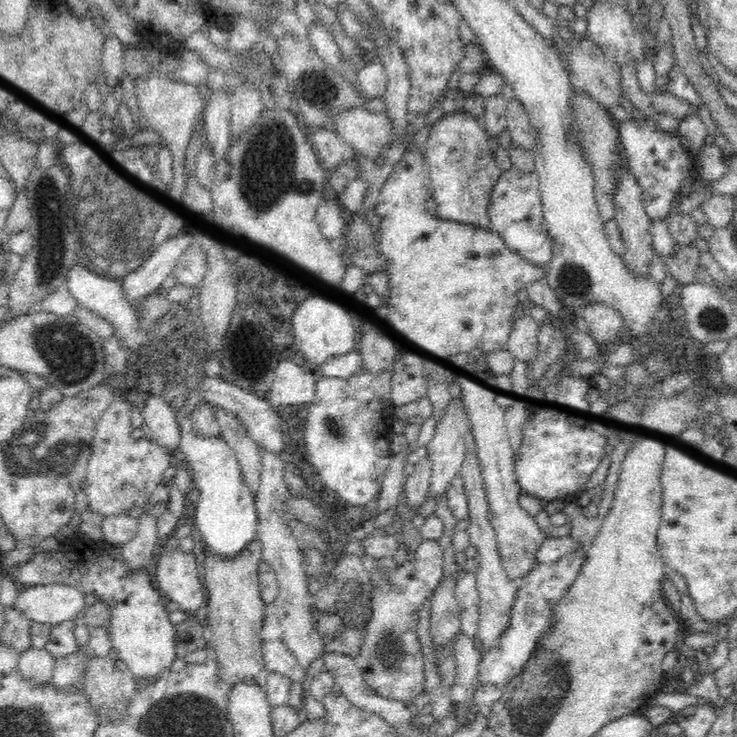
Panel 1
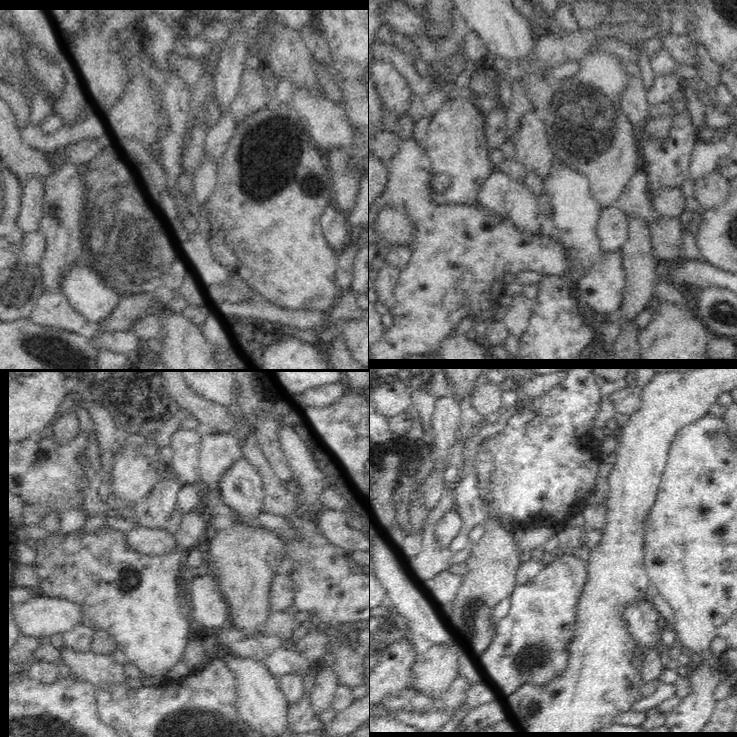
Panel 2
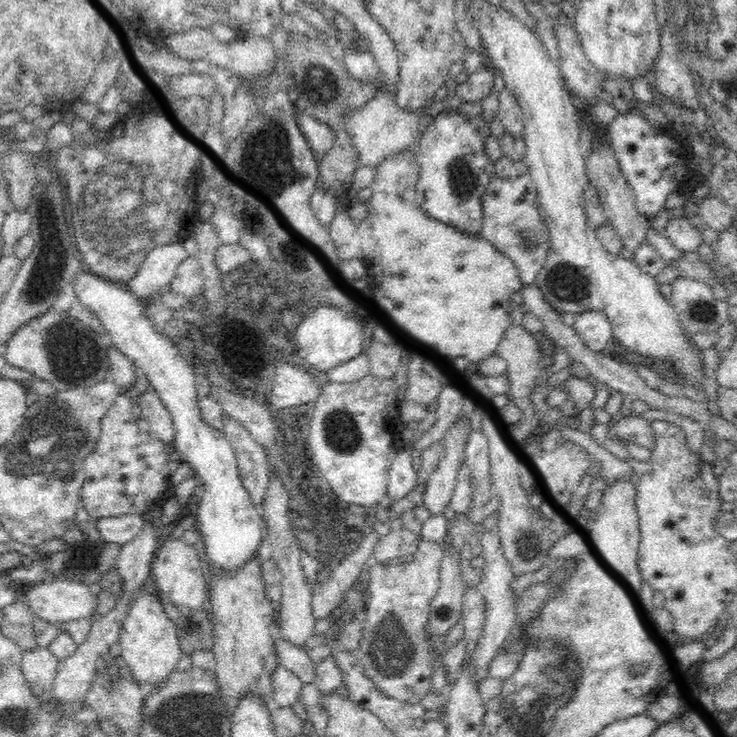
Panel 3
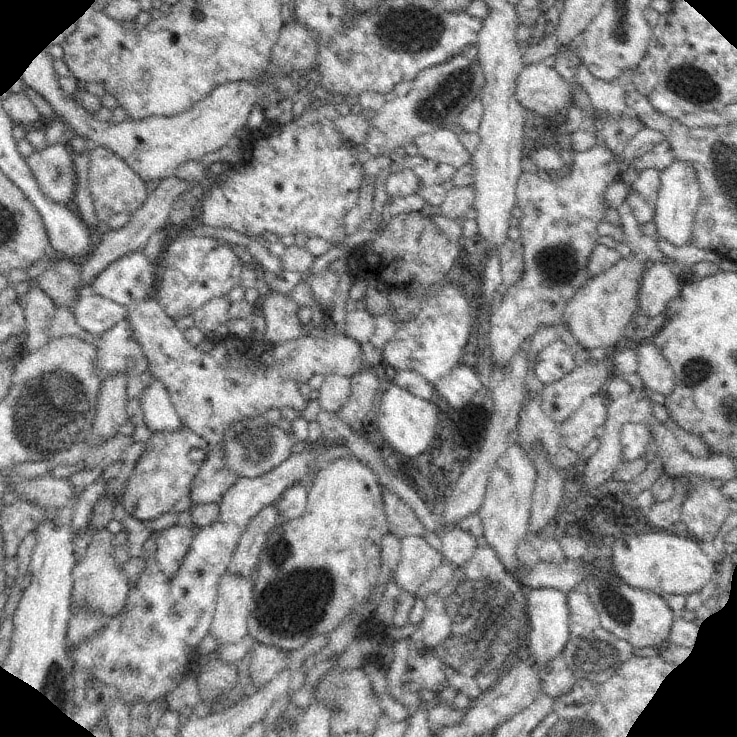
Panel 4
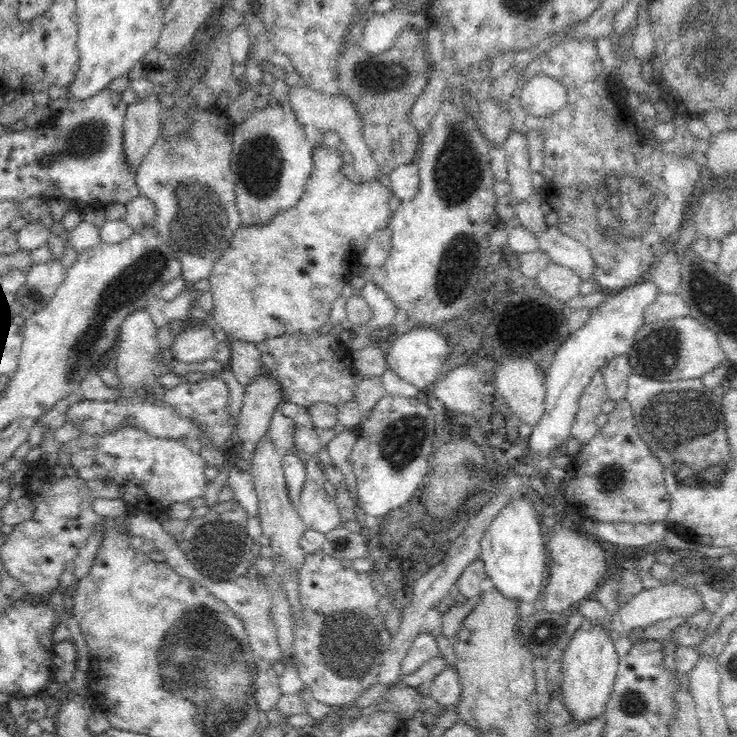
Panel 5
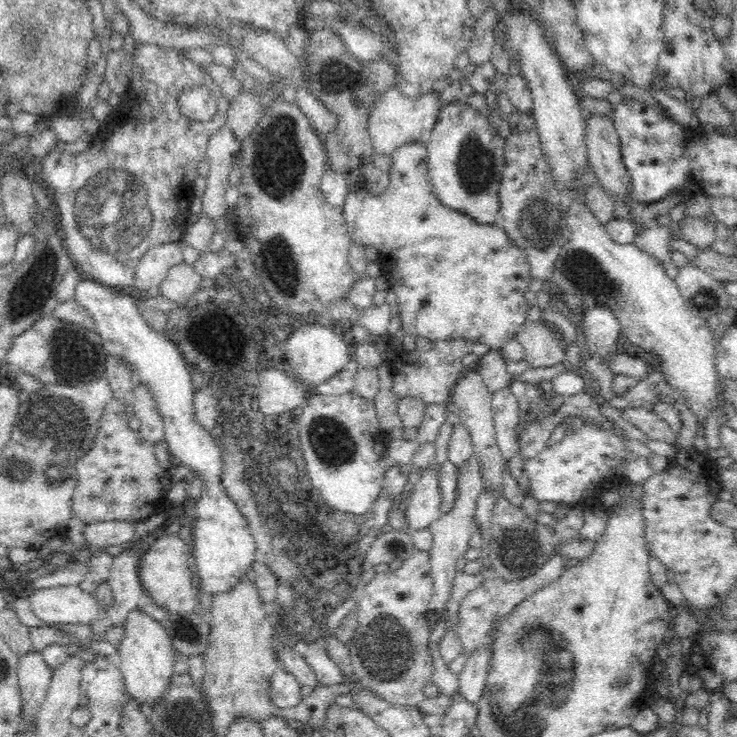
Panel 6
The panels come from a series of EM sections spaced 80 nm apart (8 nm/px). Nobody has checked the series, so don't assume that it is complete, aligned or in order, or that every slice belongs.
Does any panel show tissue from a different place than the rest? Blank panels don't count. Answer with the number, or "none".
none

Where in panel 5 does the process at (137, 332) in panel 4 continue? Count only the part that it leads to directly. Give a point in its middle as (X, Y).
(277, 279)

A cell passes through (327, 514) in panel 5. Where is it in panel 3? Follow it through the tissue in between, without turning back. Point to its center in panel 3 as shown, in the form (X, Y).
(438, 494)

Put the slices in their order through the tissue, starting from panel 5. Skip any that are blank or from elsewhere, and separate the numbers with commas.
5, 6, 3, 1, 2, 4

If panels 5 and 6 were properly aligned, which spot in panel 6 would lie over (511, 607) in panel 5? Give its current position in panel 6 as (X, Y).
(225, 607)

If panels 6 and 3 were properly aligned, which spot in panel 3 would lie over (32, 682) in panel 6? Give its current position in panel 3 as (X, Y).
(37, 678)

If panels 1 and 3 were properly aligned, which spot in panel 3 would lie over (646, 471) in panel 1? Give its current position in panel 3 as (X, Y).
(627, 496)

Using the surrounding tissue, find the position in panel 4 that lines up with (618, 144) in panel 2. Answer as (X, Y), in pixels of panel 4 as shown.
(37, 377)

